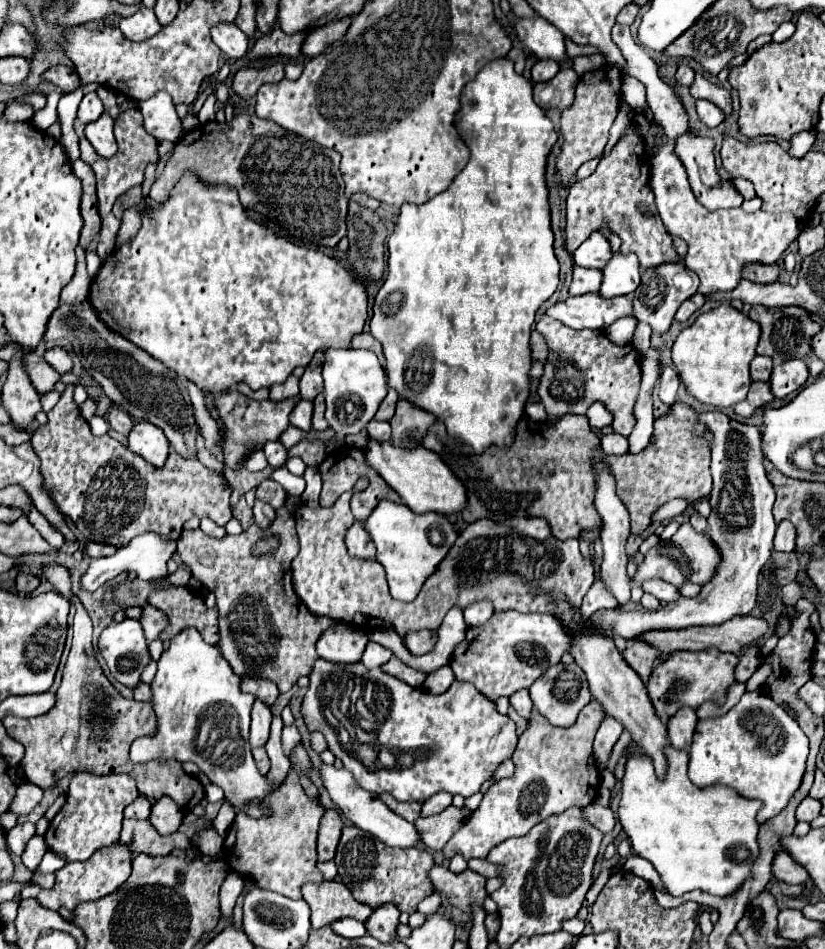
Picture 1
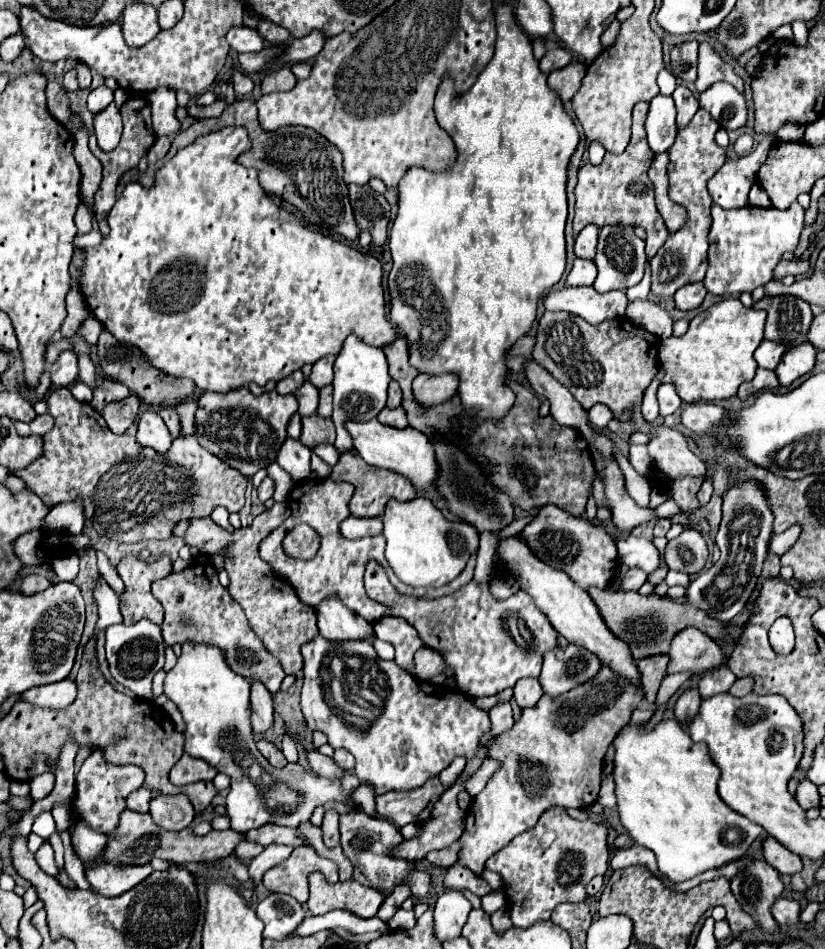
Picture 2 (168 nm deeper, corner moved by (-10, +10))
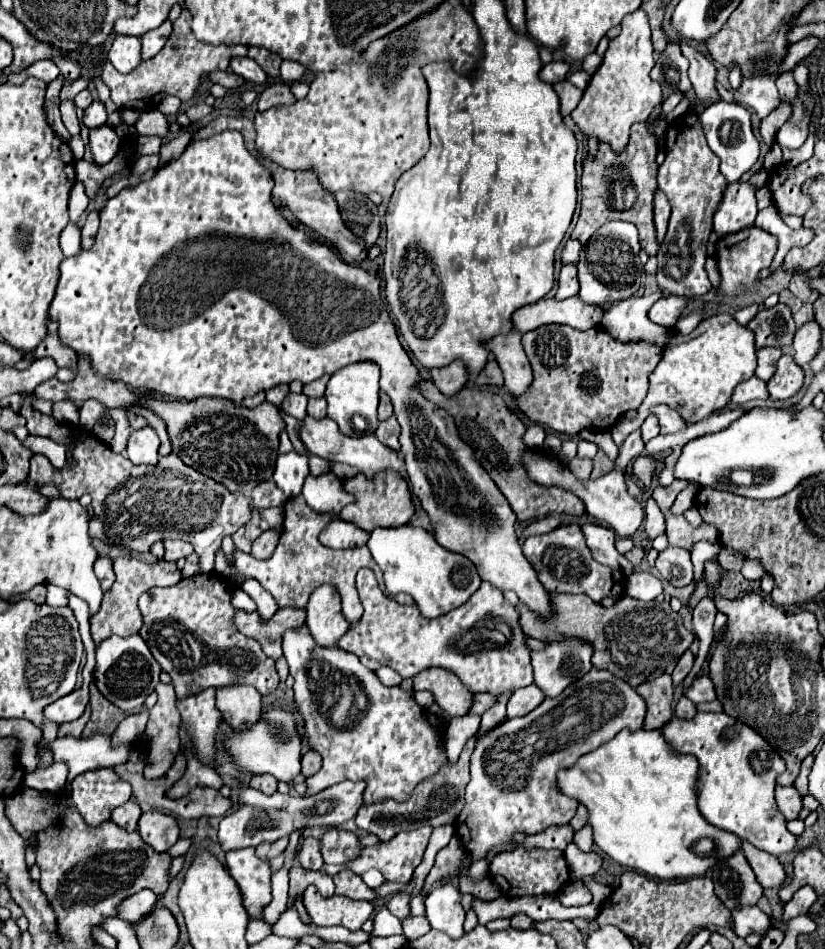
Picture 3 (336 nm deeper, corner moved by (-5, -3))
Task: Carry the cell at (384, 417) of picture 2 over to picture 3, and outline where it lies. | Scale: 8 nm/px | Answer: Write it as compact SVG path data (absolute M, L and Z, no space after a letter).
M391 416L389 420L385 422L379 422L379 428L375 432L375 436L379 438L379 442L383 442L385 446L393 448L393 450L399 450L399 434L401 434L401 426L397 422L395 416Z

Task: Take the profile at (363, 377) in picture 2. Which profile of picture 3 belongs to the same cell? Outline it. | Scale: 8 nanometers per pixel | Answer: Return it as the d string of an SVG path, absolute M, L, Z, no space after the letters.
M355 362L337 370L325 390L327 418L335 420L347 436L367 436L377 430L379 406L379 366L375 362Z

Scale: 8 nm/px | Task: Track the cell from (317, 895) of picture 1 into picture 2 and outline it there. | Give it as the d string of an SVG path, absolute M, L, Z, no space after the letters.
M320 871L310 875L310 899L308 909L312 915L324 915L334 909L344 909L354 913L356 917L374 917L378 907L384 901L384 893L360 885L358 881L340 881L340 883L328 883Z

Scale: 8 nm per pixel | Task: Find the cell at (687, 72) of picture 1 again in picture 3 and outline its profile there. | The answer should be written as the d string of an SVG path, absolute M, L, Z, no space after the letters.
M669 44L663 50L661 58L655 62L651 78L661 84L665 98L675 92L687 94L691 90L687 70L689 70L689 60L681 54L681 48L677 44Z

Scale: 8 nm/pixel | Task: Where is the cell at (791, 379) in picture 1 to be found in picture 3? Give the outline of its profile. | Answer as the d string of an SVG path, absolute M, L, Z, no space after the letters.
M783 354L777 362L777 370L773 378L767 382L769 396L773 400L787 400L795 396L803 386L803 378L805 378L803 368L795 364L791 354Z

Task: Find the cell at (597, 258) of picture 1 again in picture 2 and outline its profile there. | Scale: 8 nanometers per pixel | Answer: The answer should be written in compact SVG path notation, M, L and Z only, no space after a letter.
M588 225L586 229L582 229L576 235L576 243L574 243L576 257L594 259L594 255L596 255L596 243L598 243L598 227L596 225Z

